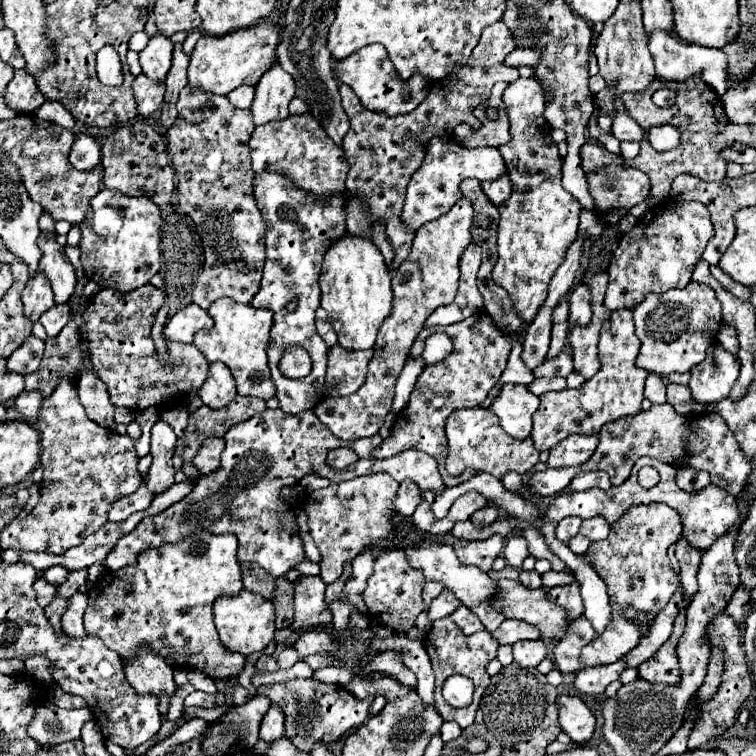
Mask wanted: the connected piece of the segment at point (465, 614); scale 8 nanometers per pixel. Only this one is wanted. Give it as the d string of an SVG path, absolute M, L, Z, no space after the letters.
M460 605L456 609L456 613L452 613L452 621L464 631L464 633L476 633L476 631L482 631L484 625L482 621L464 605Z

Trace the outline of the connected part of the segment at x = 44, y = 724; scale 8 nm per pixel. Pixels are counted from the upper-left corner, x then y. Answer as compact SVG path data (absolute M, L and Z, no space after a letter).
M42 701L36 707L34 719L28 725L28 735L42 747L54 747L64 741L80 737L82 725L92 717L88 707L82 709L60 709L50 701Z

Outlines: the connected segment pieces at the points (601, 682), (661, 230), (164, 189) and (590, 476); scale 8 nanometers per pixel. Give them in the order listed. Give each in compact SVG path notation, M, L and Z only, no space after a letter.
M616 661L610 665L598 665L584 669L576 675L576 689L584 695L600 695L608 687L608 683L616 681L620 673L626 669L626 661Z
M666 201L656 209L649 209L638 219L636 227L622 237L620 247L612 253L604 305L610 311L634 309L648 293L662 295L668 289L684 289L712 237L714 229L710 213L698 201Z
M132 121L114 129L102 145L102 173L108 189L118 189L124 195L148 197L158 207L166 207L174 195L174 169L166 155L162 137L144 121Z
M586 471L586 473L578 473L572 483L570 483L570 489L572 491L586 491L586 489L610 489L612 483L608 479L608 473L602 473L602 471Z

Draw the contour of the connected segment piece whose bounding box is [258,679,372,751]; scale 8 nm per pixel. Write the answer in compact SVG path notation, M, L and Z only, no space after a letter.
M292 679L274 685L258 687L258 695L266 695L274 705L280 705L286 713L286 737L300 749L310 751L316 741L334 743L346 731L360 727L370 717L372 697L356 699L340 685L326 685L314 679Z

